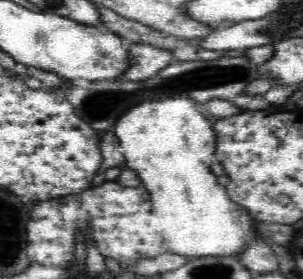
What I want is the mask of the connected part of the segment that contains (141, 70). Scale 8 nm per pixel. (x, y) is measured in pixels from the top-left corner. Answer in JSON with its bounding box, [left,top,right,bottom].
[122,43,175,80]

